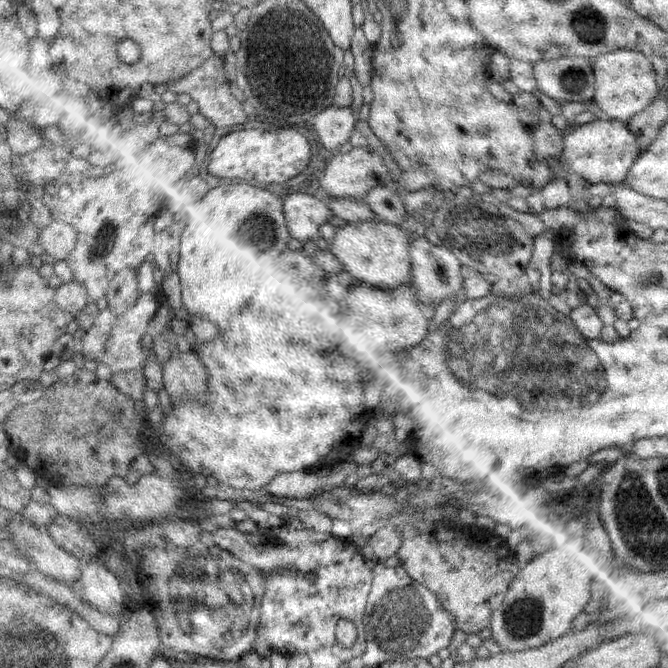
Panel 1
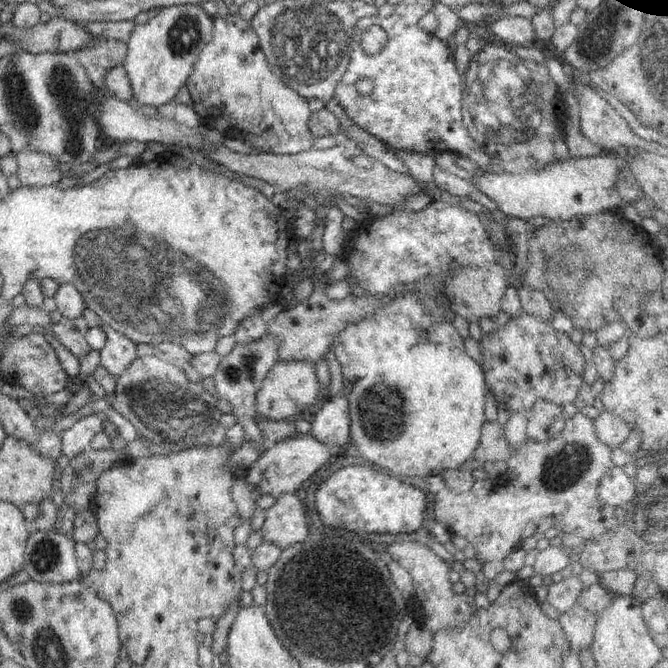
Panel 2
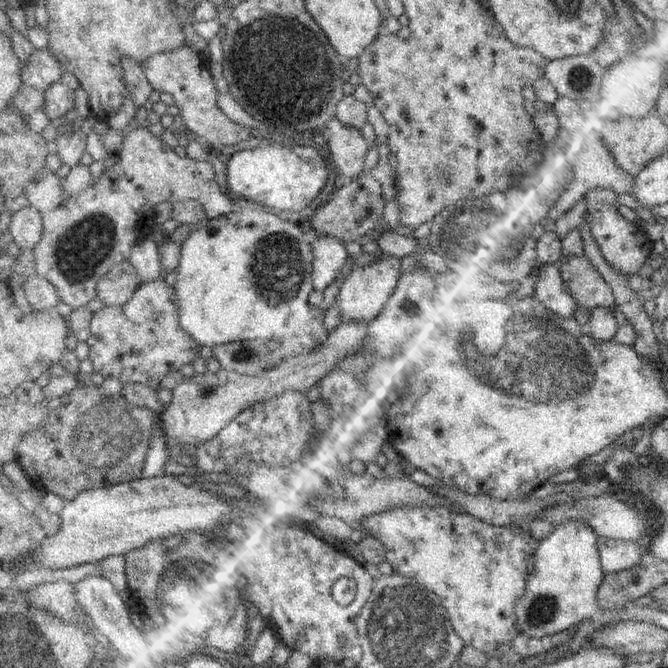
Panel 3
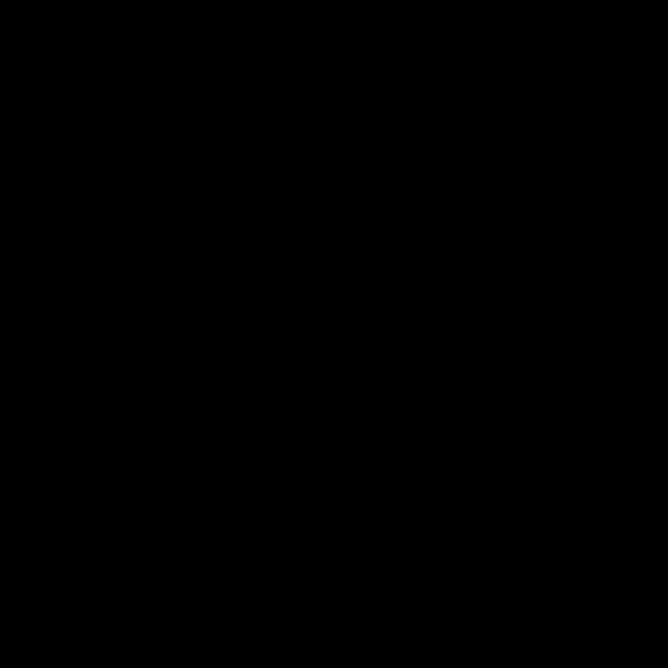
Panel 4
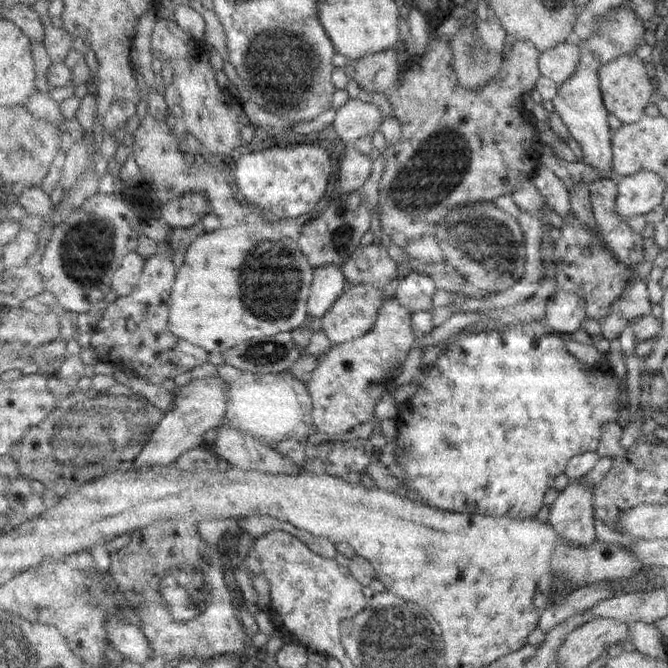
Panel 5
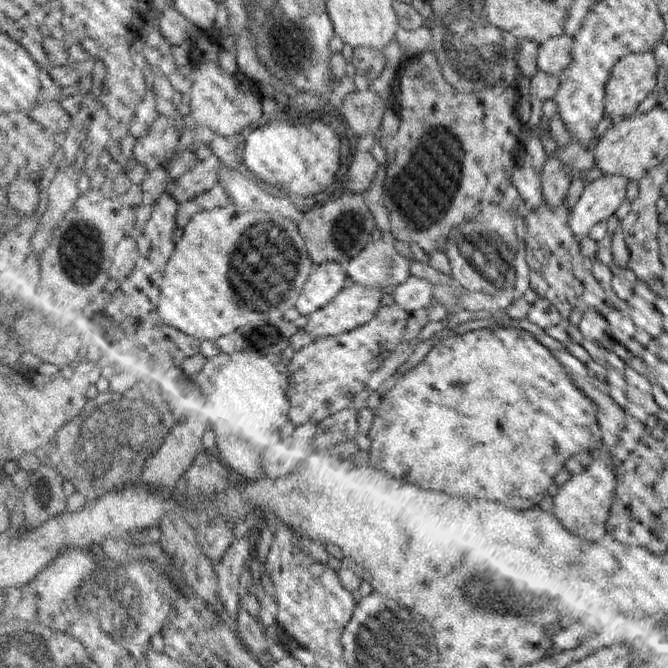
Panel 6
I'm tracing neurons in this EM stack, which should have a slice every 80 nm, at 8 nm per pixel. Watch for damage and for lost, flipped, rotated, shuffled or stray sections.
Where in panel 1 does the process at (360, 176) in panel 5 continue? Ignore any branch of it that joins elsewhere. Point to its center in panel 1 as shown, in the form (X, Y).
(335, 126)

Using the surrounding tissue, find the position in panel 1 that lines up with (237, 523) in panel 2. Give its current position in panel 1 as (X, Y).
(373, 127)

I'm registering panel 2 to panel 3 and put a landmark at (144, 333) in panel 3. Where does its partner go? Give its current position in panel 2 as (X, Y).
(525, 372)

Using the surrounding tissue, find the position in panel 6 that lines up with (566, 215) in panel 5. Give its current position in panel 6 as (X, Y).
(540, 220)

